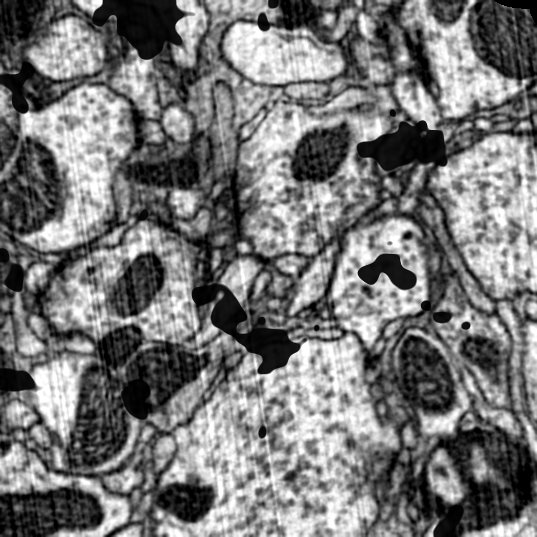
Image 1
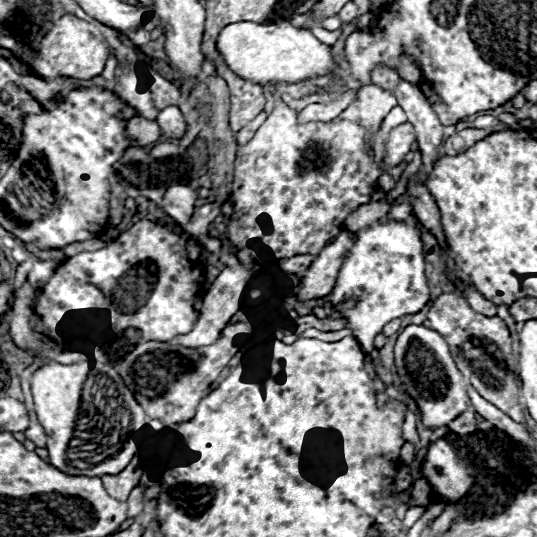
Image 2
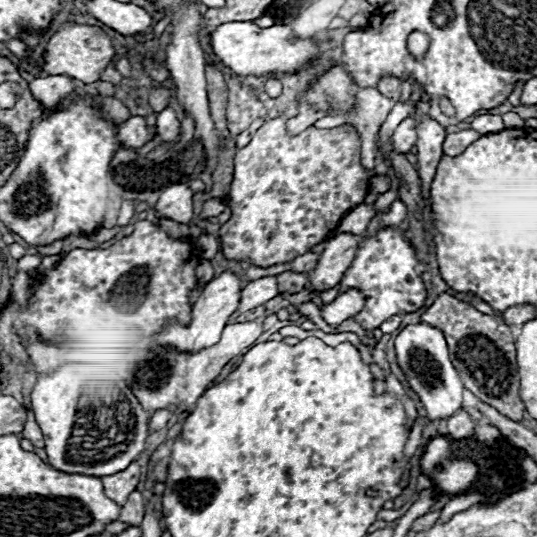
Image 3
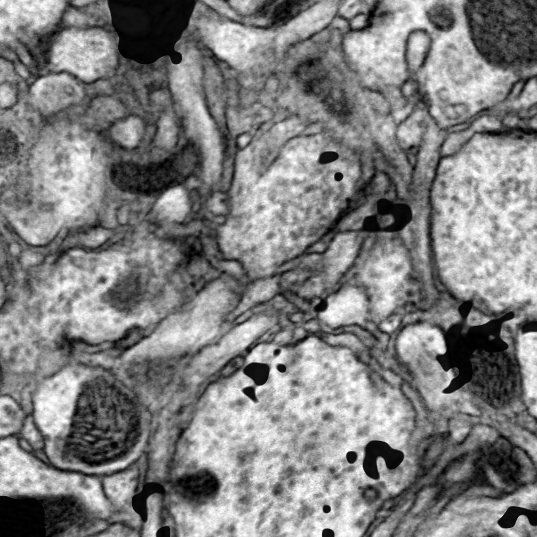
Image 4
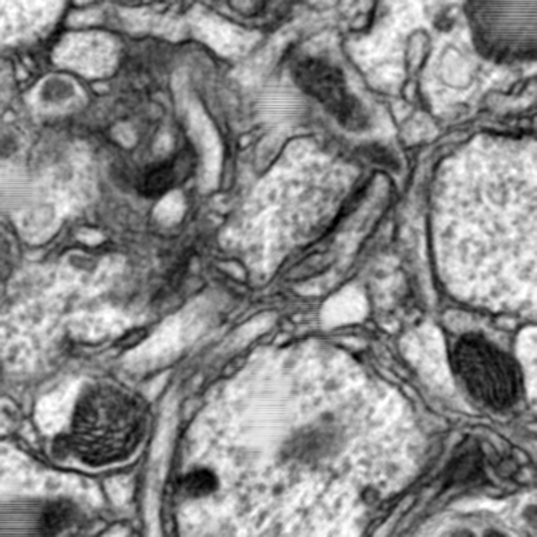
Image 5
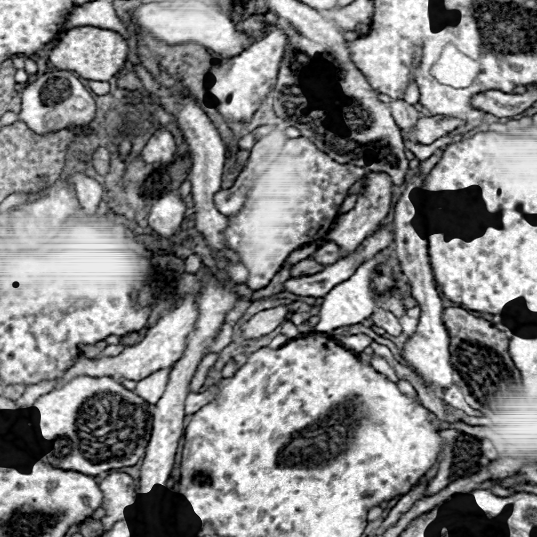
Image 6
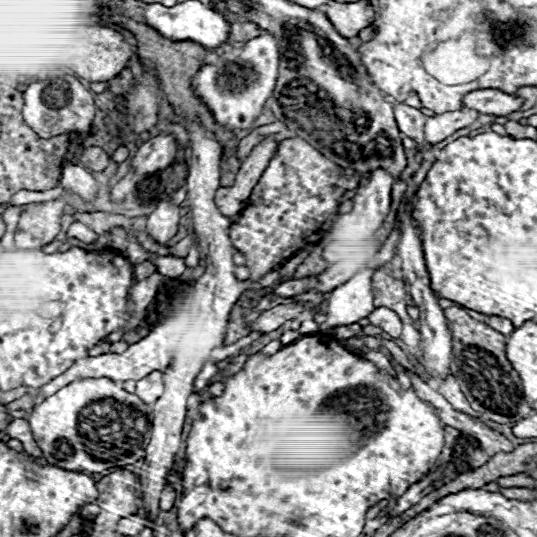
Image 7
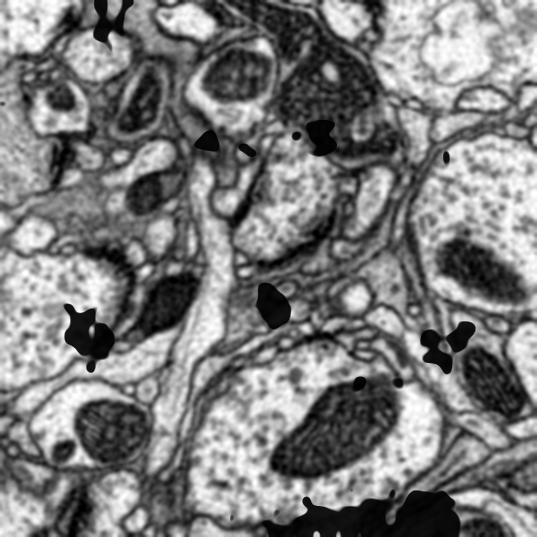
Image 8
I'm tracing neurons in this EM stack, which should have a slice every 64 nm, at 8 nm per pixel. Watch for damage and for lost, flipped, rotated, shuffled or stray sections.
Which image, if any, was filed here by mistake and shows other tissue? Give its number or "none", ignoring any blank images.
none

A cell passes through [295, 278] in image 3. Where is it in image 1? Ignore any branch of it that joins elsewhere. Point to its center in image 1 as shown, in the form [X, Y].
[280, 285]

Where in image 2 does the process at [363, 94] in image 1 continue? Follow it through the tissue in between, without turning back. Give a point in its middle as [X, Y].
[319, 112]

